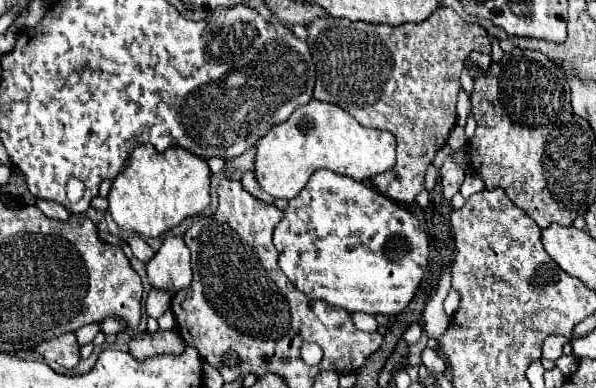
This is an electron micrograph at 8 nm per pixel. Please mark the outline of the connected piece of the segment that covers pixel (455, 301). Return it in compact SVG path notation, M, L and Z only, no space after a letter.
M451 289L447 299L445 299L445 313L447 313L447 317L453 317L459 311L459 303L461 303L461 295Z

